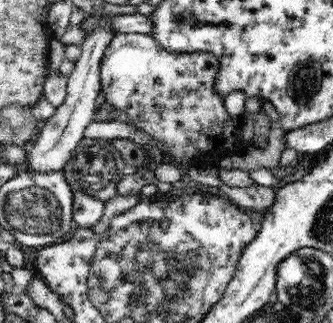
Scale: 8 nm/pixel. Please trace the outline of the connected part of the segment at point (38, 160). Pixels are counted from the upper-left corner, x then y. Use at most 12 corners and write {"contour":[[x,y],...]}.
{"contour":[[114,29],[88,32],[64,103],[34,138],[28,169],[63,172],[95,122]]}

